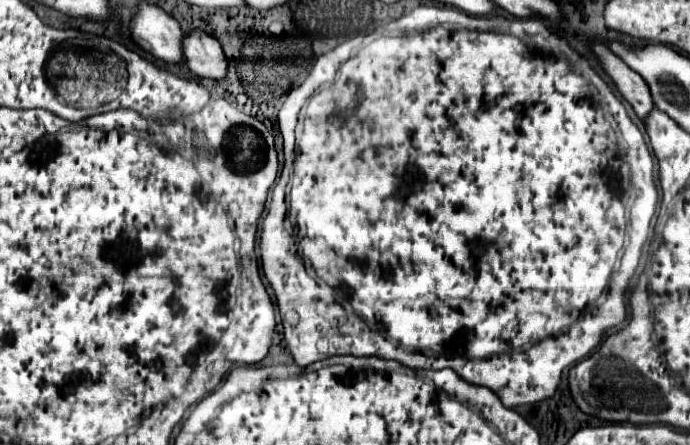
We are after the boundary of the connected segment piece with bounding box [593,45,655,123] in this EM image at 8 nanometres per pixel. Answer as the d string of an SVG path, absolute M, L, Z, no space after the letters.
M593 45L593 51L599 55L605 71L615 81L621 95L633 105L637 117L645 123L649 119L649 113L655 109L653 97L649 93L649 87L647 87L645 79L639 73L635 73L633 69L629 69L625 65L625 61L621 61L605 45Z

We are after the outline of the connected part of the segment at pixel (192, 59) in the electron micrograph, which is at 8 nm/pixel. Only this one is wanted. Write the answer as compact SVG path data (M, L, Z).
M193 29L185 33L183 55L187 67L199 77L221 79L227 73L227 59L221 49L221 43L203 29Z

